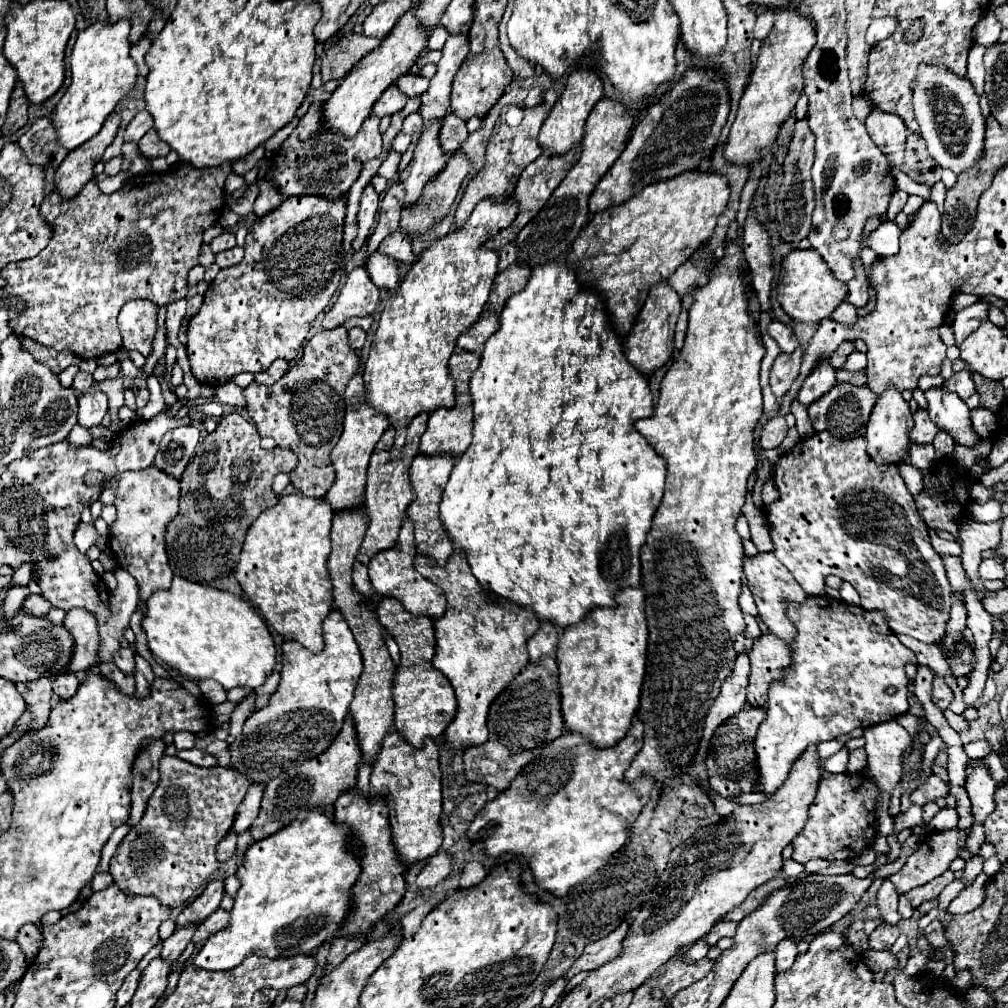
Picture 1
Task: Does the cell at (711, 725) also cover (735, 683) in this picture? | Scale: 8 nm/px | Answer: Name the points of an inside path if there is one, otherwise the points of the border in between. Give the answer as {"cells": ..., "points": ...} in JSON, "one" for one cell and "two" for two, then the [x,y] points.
{"cells":"one","points":[[722,705]]}

